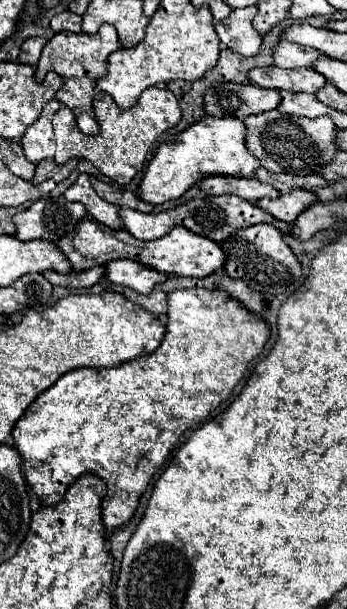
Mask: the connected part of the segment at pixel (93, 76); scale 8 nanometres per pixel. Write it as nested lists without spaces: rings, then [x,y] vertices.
[[[101,25],[101,29],[95,35],[87,35],[87,33],[55,33],[53,39],[47,41],[47,45],[43,47],[37,71],[35,71],[35,79],[41,81],[41,75],[45,75],[47,71],[55,71],[63,77],[63,87],[57,91],[57,99],[67,105],[75,117],[77,117],[77,125],[85,135],[97,135],[99,133],[99,123],[93,111],[93,95],[95,95],[95,83],[99,77],[103,77],[107,73],[107,57],[117,51],[121,47],[119,39],[117,39],[117,31],[113,25]]]

